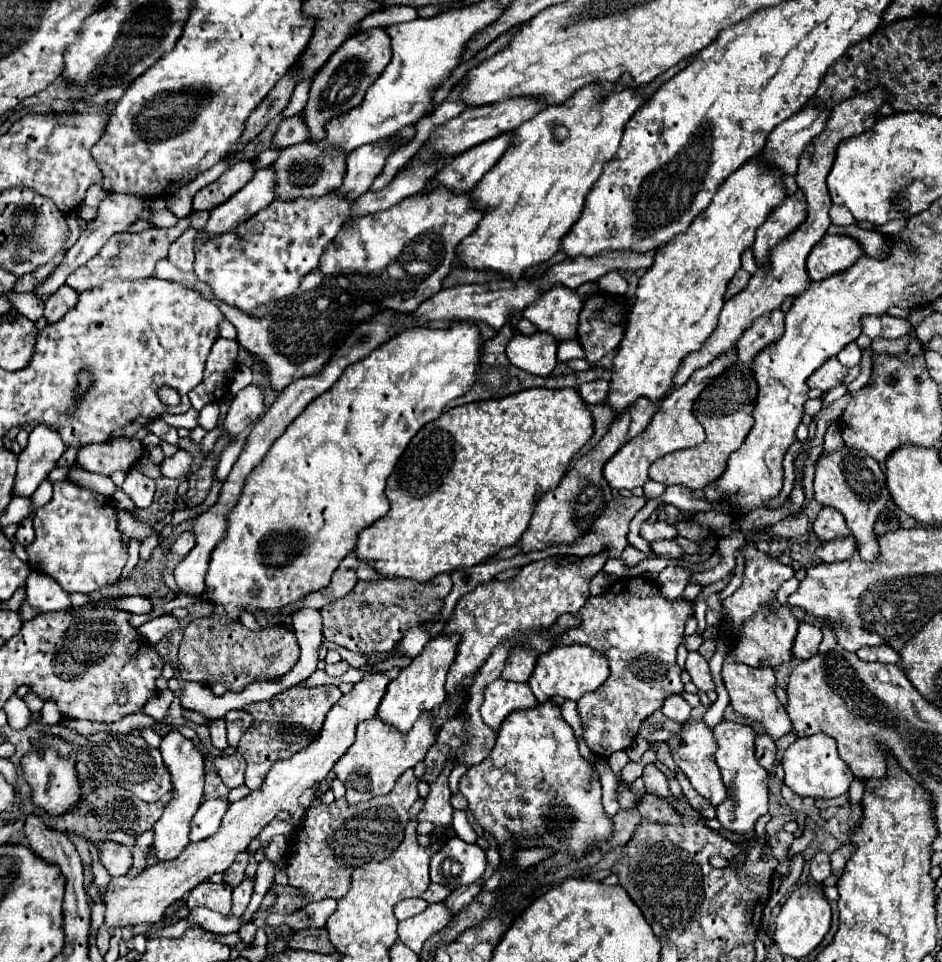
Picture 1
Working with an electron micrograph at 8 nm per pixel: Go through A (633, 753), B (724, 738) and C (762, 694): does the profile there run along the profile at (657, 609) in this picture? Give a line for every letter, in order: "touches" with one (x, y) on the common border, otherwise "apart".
A: touches (632, 742)
B: apart
C: apart

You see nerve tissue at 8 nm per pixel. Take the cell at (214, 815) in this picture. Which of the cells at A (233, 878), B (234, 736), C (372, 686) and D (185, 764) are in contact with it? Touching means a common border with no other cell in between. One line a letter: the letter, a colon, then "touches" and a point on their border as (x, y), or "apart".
A: apart
B: apart
C: touches (217, 830)
D: touches (191, 820)

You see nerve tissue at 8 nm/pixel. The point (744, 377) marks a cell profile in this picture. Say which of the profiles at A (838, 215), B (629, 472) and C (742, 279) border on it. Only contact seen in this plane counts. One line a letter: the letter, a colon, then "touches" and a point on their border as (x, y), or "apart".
A: apart
B: touches (697, 421)
C: apart

